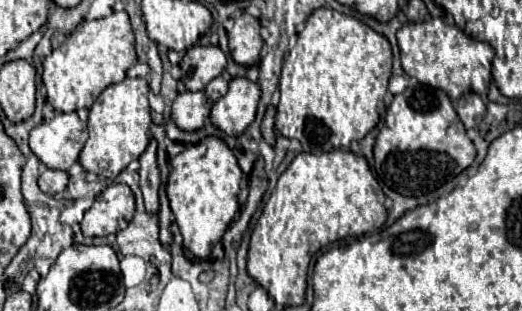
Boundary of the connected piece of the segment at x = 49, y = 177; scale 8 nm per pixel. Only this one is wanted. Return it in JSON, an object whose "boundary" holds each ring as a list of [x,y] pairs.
{"boundary":[[[47,168],[47,170],[39,176],[39,188],[41,188],[45,194],[59,194],[59,192],[65,190],[67,180],[69,180],[67,172]]]}

